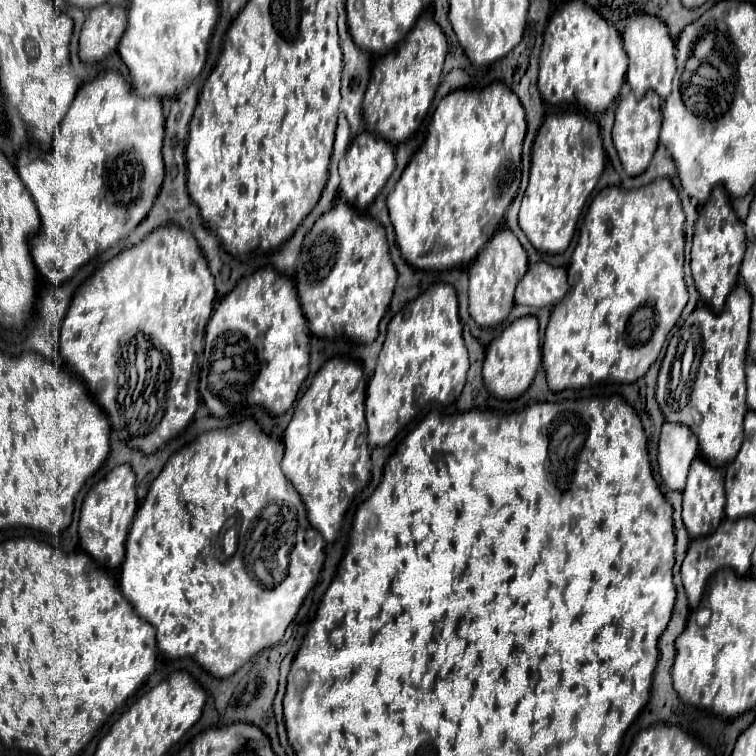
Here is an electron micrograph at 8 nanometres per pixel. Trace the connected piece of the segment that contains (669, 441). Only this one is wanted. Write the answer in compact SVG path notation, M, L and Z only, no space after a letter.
M664 422L658 442L658 466L662 480L670 490L684 490L688 468L696 456L696 436L686 426Z

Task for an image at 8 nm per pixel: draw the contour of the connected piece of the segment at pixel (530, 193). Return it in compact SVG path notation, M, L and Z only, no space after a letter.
M574 110L546 116L532 146L530 184L518 216L522 232L538 252L560 254L570 246L580 212L602 176L604 164L606 152L602 148L600 128L592 118L584 112L580 116Z

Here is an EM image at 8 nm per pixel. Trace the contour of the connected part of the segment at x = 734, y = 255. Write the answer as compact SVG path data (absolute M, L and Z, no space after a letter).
M718 186L712 192L704 210L700 210L694 230L694 242L692 242L692 278L702 302L708 304L712 312L720 312L720 308L724 308L724 300L736 284L744 248L746 248L744 226L734 216L724 190Z

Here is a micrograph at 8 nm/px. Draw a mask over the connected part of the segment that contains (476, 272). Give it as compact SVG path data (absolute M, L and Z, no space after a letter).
M506 226L500 228L492 236L492 240L484 246L484 250L478 254L478 258L474 260L474 264L468 270L468 276L470 276L468 312L480 328L496 328L498 324L502 324L508 318L508 314L514 306L516 284L524 278L526 272L528 272L528 256L524 252L524 248L520 246L520 242L512 234L512 230L508 230Z

